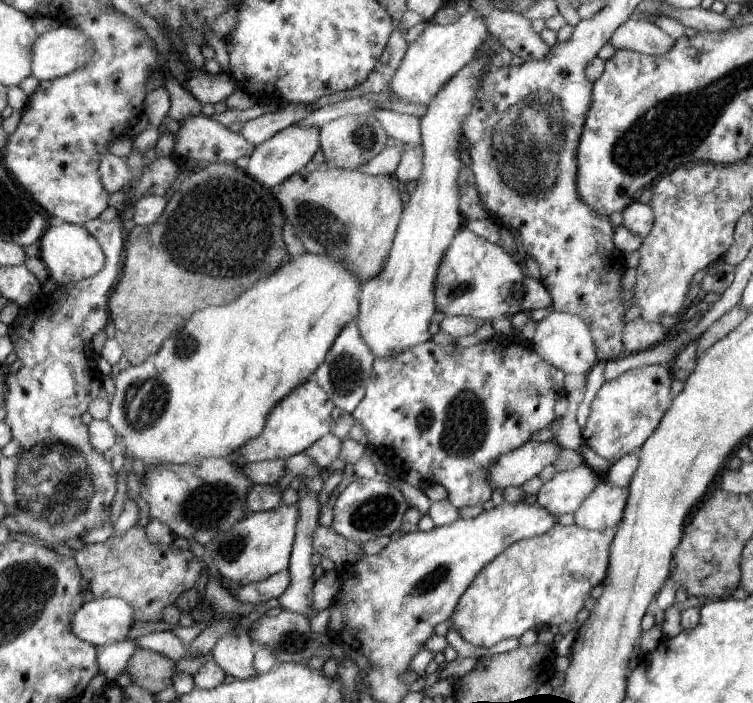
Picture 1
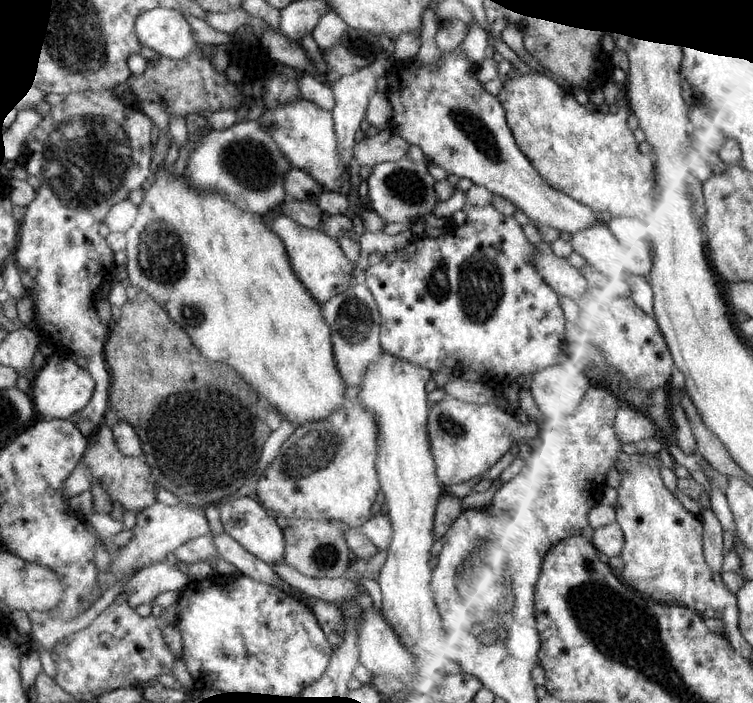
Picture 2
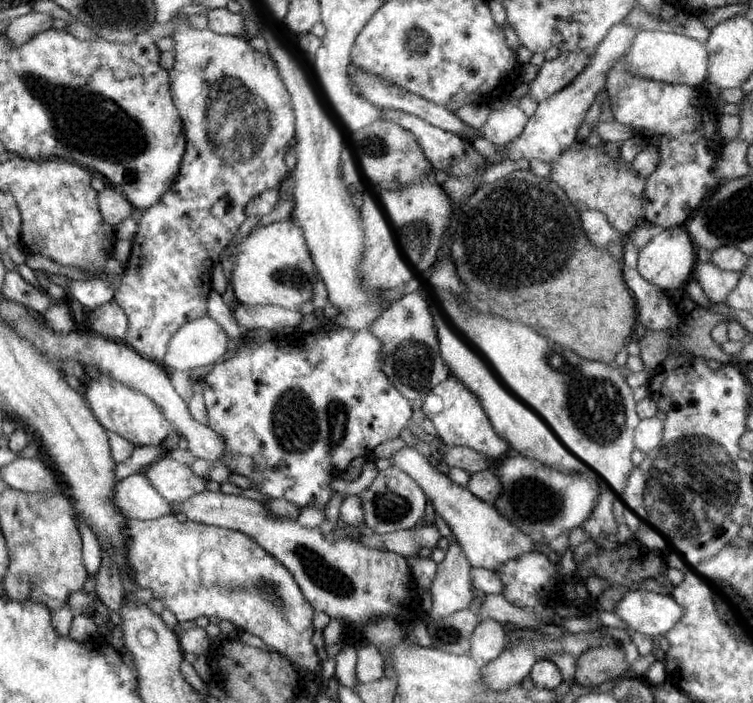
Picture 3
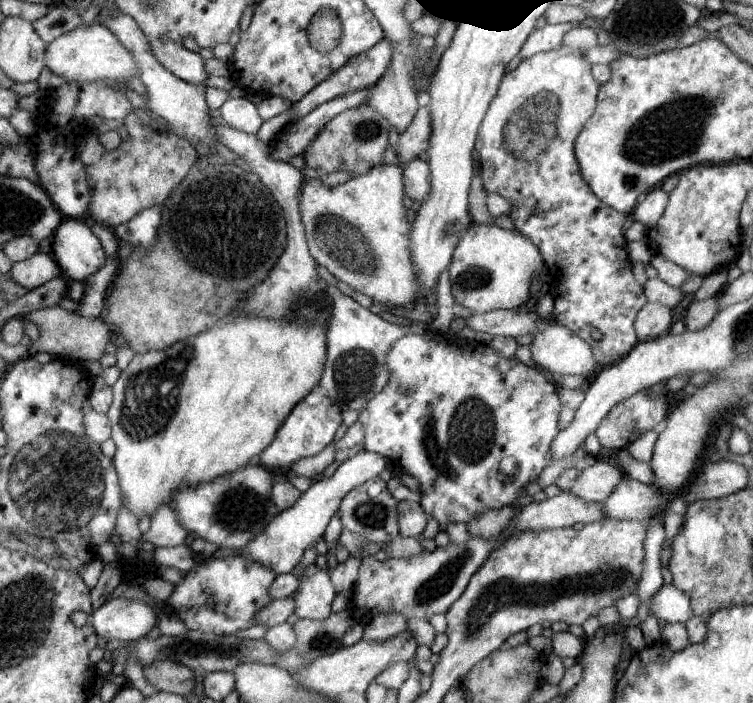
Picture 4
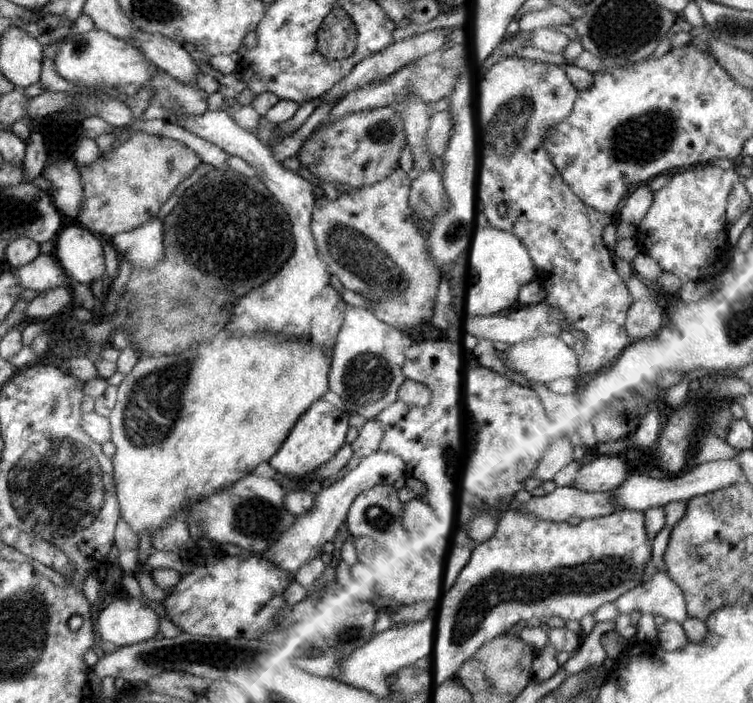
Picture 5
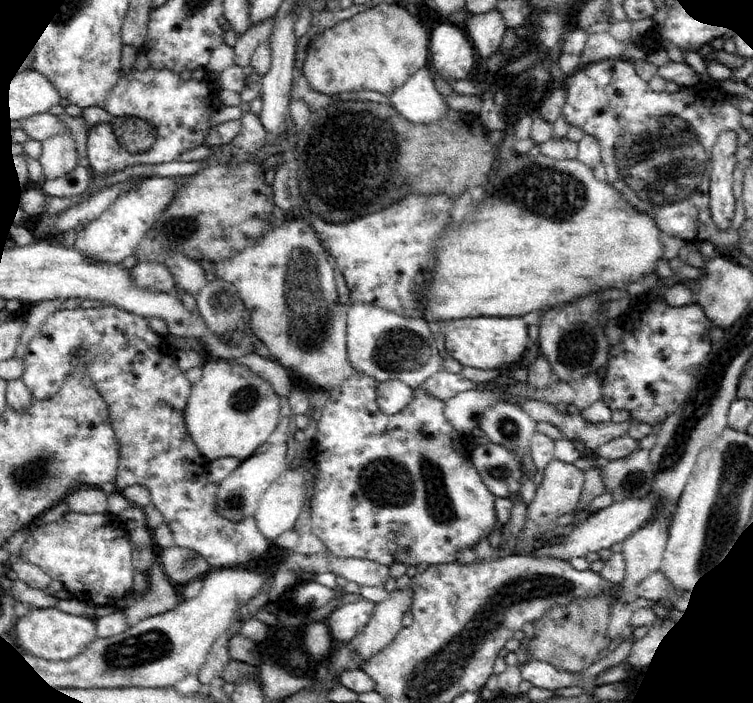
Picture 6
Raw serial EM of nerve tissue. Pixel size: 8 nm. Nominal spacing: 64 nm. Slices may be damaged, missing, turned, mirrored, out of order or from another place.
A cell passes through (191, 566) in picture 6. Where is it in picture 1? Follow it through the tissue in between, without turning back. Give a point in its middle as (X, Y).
(638, 336)

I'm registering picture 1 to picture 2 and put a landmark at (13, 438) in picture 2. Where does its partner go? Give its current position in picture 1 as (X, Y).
(34, 194)

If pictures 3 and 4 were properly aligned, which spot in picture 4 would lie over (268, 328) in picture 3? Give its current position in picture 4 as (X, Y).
(491, 334)

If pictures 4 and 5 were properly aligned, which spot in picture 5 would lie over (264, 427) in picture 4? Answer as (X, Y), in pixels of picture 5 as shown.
(269, 432)

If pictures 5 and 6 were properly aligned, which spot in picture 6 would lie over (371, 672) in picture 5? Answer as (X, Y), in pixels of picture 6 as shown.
(659, 512)

